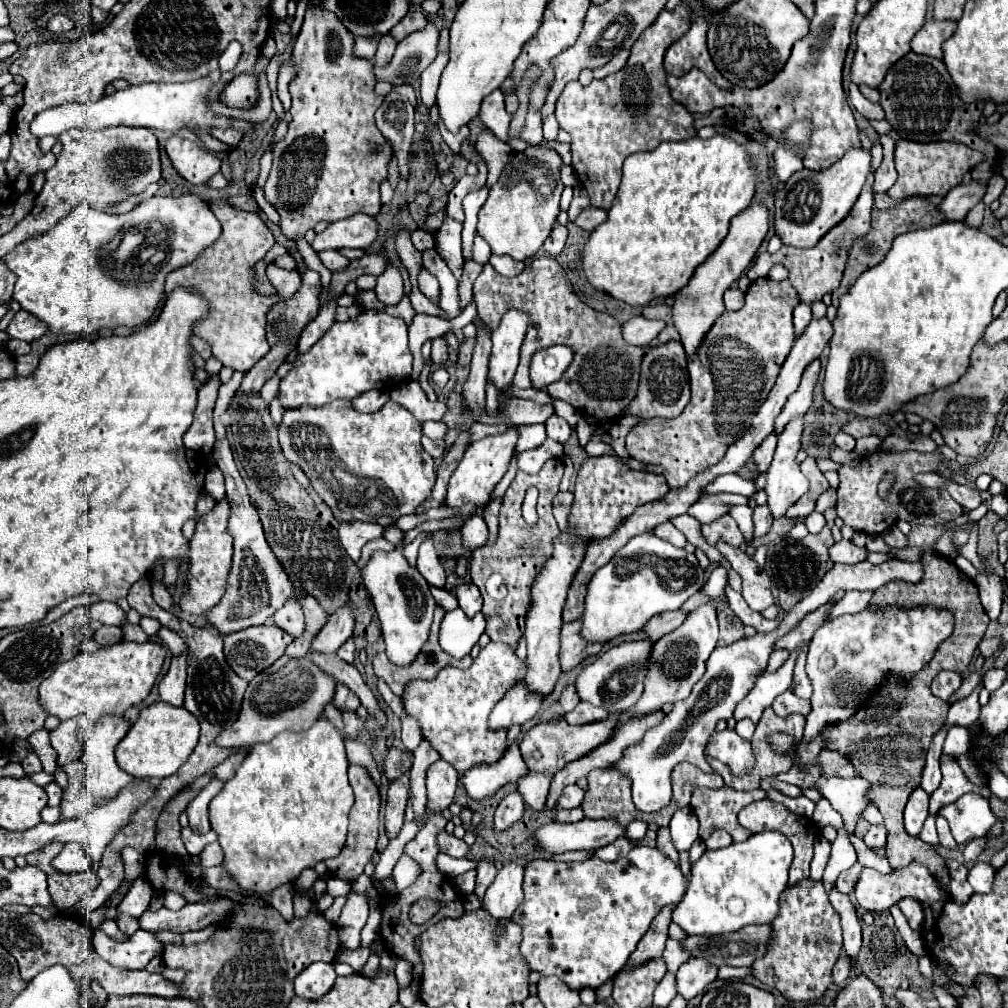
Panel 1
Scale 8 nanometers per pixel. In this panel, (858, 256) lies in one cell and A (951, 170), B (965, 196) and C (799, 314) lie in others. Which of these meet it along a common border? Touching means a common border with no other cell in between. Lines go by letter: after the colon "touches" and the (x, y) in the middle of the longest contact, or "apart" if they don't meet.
A: touches (910, 197)
B: touches (939, 212)
C: apart

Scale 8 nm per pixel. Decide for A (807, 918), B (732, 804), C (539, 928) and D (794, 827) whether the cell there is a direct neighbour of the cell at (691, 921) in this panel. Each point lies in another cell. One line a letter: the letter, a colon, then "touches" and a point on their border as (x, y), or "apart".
A: touches (779, 904)
B: touches (743, 840)
C: touches (684, 893)
D: touches (790, 844)

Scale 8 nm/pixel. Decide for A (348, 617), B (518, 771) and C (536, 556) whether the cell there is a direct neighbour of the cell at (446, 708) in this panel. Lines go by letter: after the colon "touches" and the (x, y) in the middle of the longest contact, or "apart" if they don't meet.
A: apart
B: touches (483, 764)
C: touches (503, 642)

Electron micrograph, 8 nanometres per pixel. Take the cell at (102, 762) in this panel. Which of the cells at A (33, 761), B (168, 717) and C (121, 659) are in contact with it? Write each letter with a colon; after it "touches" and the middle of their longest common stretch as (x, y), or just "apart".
A: apart
B: touches (116, 759)
C: touches (110, 713)

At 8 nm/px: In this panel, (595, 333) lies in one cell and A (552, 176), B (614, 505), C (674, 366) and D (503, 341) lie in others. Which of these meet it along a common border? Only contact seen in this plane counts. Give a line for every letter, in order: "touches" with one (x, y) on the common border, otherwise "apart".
A: touches (533, 256)
B: apart
C: touches (637, 382)
D: touches (524, 335)

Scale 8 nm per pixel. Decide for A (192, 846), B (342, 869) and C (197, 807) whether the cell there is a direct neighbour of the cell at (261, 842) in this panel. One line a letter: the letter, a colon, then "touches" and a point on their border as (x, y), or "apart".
A: touches (216, 834)
B: touches (347, 815)
C: touches (210, 803)

